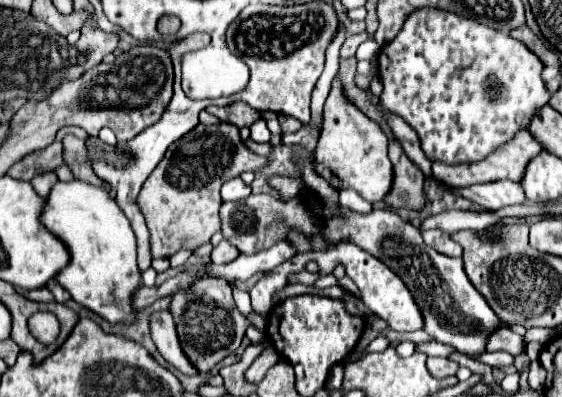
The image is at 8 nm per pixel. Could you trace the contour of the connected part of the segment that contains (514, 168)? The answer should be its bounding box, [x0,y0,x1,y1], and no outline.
[432,132,542,188]

